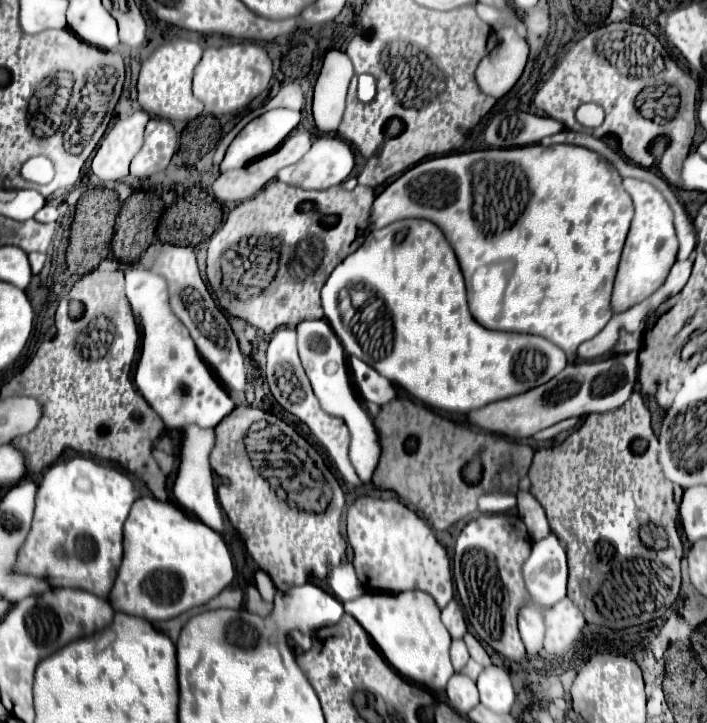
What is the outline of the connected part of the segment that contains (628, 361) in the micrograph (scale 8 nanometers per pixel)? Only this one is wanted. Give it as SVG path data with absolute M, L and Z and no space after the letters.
M638 352L616 354L598 362L568 364L550 382L532 388L530 392L498 400L468 414L468 420L482 430L502 434L510 440L526 440L532 434L562 422L566 418L580 418L592 412L610 412L626 404L638 384Z

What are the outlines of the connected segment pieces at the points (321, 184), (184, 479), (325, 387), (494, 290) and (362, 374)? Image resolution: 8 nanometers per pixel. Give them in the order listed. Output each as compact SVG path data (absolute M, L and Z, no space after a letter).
M322 134L322 136L318 136L314 140L314 144L306 152L306 156L300 162L288 166L288 168L282 168L278 172L278 176L276 176L276 180L292 184L292 186L300 186L304 190L324 190L324 188L336 186L342 180L346 180L348 174L352 172L352 168L354 168L354 152L352 152L352 148L336 134Z
M188 426L184 428L184 442L182 442L182 454L180 454L180 470L174 482L172 490L176 503L184 508L186 512L194 514L200 518L206 526L212 530L224 530L224 518L222 518L222 508L216 496L216 487L212 480L212 468L208 464L208 454L214 446L214 430L212 428L198 428L198 426Z
M304 320L296 326L296 332L298 332L298 354L306 370L306 376L314 388L314 394L328 414L338 416L346 422L350 430L350 462L356 474L360 476L360 480L370 482L372 472L376 470L376 464L380 458L380 444L378 444L378 434L374 430L374 424L368 412L362 408L350 384L346 352L326 320Z
M556 144L556 176L550 172L524 176L524 168L520 168L520 160L524 160L522 154L532 156L528 160L540 166L536 170L552 170L554 166L552 148L548 148L548 162L544 162L544 156L534 160L534 150L536 154L544 154L538 150L546 148L518 148L518 152L476 150L424 160L382 192L380 212L370 214L370 226L380 230L402 218L426 218L438 224L458 256L468 288L470 312L476 322L488 330L538 334L574 358L576 348L594 338L614 314L610 306L612 284L634 206L622 188L620 174L600 154L582 146Z
M350 356L350 368L352 368L354 380L356 380L358 390L364 400L382 406L382 404L390 402L392 398L396 398L396 390L394 390L392 382L388 378L380 376L374 368L370 368L360 358Z

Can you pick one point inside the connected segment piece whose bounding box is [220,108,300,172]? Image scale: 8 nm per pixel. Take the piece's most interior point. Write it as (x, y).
(265, 133)

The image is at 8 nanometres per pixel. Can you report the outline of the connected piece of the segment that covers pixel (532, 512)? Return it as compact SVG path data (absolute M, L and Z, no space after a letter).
M518 490L516 498L518 498L520 518L524 520L530 538L532 538L532 540L542 540L542 538L550 536L552 530L550 530L550 526L548 526L546 514L544 514L542 506L538 504L538 500L536 500L530 492L524 492L524 490Z

